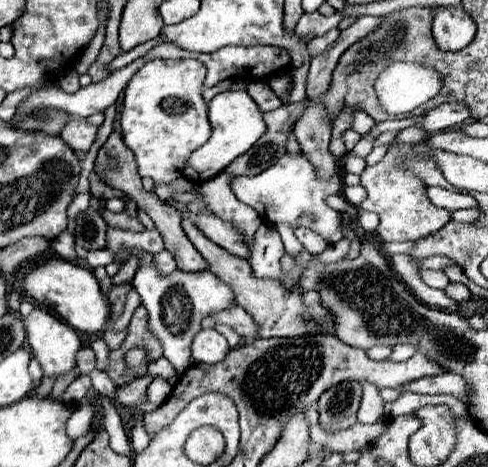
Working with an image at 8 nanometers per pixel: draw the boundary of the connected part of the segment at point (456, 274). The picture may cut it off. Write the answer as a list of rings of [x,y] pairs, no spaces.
[[[447,266],[443,272],[447,274],[447,278],[449,278],[451,282],[463,282],[467,288],[471,286],[471,280],[465,276],[465,272],[463,272],[459,266]]]

